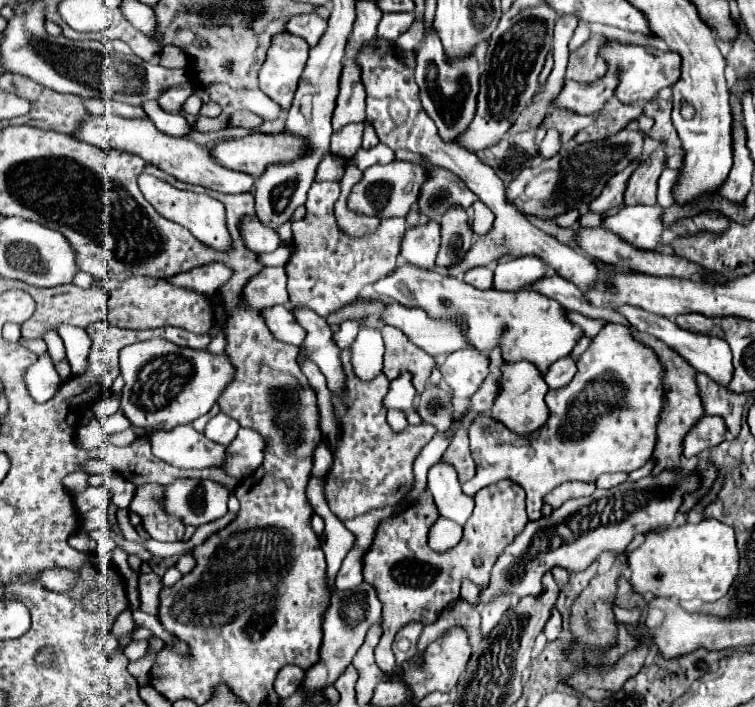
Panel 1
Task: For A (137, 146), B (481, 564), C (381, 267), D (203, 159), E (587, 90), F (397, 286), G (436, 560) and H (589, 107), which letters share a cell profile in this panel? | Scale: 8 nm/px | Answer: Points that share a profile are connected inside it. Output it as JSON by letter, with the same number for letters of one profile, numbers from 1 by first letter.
{"A":1,"B":2,"C":3,"D":1,"E":4,"F":5,"G":2,"H":4}

